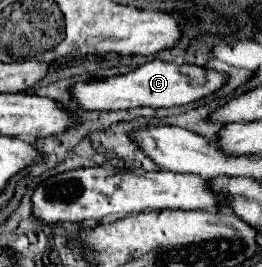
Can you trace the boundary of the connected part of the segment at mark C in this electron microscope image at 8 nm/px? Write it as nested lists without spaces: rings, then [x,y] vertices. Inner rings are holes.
[[[155,59],[125,75],[87,81],[87,83],[75,83],[71,87],[71,95],[75,97],[79,107],[89,111],[93,109],[117,111],[117,109],[133,109],[141,105],[175,107],[175,105],[187,105],[201,97],[207,97],[209,93],[217,91],[225,81],[227,81],[227,75],[199,67],[199,65],[175,65],[175,63]]]

